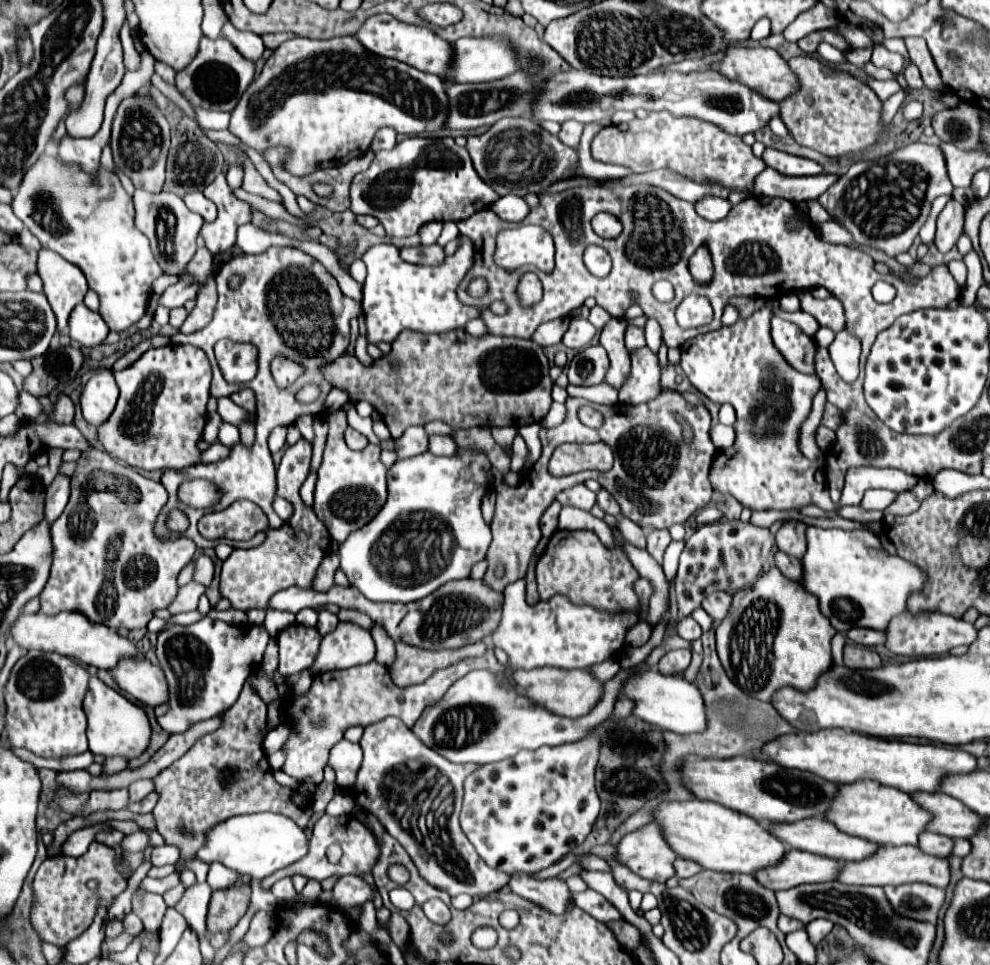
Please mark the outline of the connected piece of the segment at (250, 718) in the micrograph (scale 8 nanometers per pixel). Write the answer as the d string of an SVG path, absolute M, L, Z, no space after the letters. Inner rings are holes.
M246 684L238 702L224 712L224 724L216 732L210 732L202 736L180 760L176 760L170 768L162 770L154 782L156 782L156 792L160 794L160 800L154 808L154 820L156 820L156 832L164 838L166 844L172 844L180 850L180 860L184 862L186 870L192 870L198 878L198 882L206 882L208 876L208 864L200 864L196 858L198 848L204 844L206 832L216 826L218 822L238 816L238 814L254 814L254 812L276 812L284 814L290 820L294 820L300 828L304 828L312 816L312 802L304 796L300 796L296 790L280 786L274 776L272 768L262 752L262 728L266 726L266 704L260 700L260 696ZM180 826L190 830L192 836L180 834Z

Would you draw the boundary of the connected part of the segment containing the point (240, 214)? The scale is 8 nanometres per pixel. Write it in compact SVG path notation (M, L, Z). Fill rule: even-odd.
M220 174L204 196L218 206L218 218L202 226L200 236L212 254L230 250L236 244L236 230L252 220L252 208L244 208L244 200L236 198L226 182L226 174Z

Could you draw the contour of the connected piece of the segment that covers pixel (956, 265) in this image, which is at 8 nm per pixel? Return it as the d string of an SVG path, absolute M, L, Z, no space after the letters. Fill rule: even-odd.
M954 260L954 262L950 262L950 264L948 264L948 270L950 270L950 274L954 276L954 280L958 280L960 286L966 284L966 266L964 266L962 260Z

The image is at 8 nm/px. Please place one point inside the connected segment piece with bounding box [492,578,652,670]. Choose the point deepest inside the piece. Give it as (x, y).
(557, 633)

